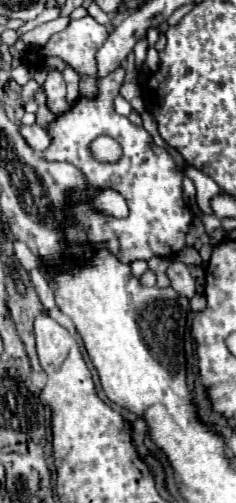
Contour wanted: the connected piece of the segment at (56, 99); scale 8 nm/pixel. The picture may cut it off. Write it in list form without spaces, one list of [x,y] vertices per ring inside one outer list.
[[[50,70],[48,72],[48,78],[44,82],[44,92],[48,96],[48,108],[54,112],[54,114],[60,114],[60,112],[66,112],[66,82],[64,82],[64,76],[62,72],[58,70]]]

